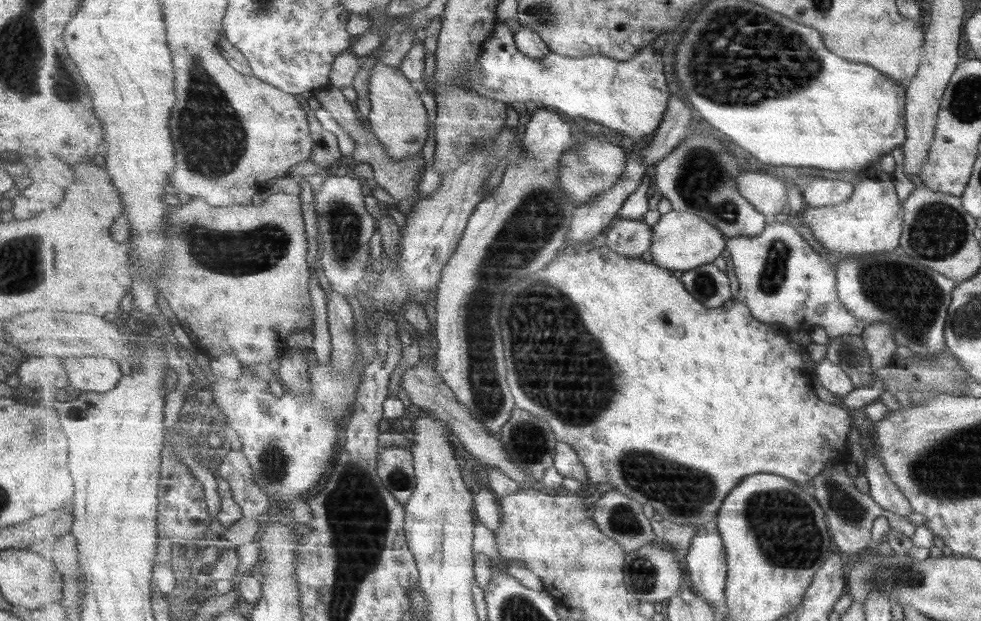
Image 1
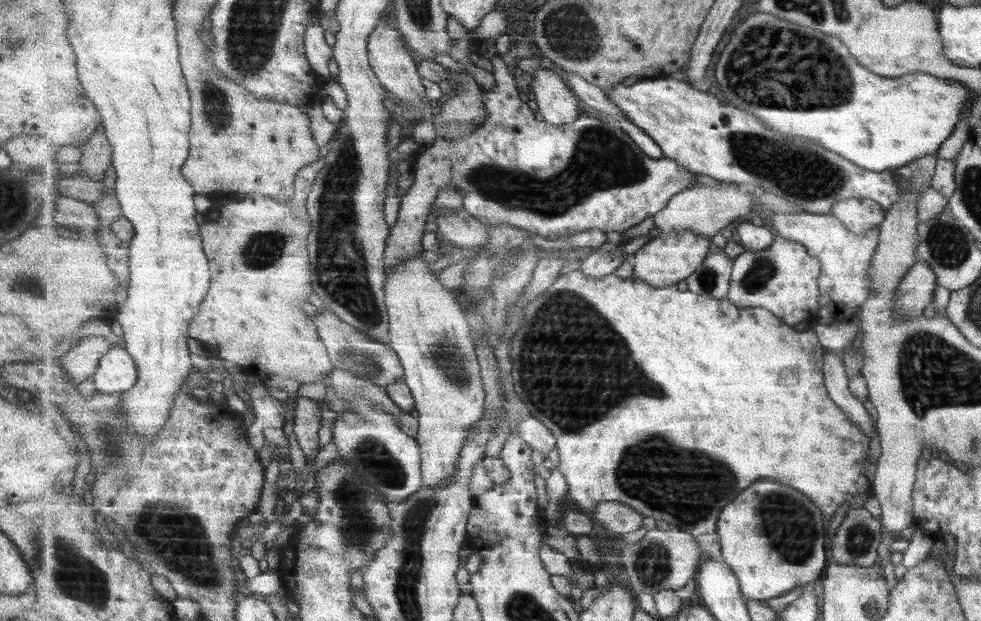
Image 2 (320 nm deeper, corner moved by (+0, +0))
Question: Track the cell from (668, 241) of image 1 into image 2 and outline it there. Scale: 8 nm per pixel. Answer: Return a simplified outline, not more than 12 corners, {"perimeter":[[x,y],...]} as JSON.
{"perimeter":[[660,232],[635,254],[633,277],[655,288],[688,279],[711,237]]}

